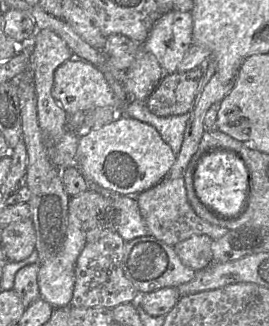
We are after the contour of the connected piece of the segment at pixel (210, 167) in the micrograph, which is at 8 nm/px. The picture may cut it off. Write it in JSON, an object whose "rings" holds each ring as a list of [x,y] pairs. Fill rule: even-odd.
{"rings":[[[216,151],[204,156],[194,173],[194,189],[199,200],[225,215],[241,211],[247,195],[248,171],[242,161],[229,151]]]}

